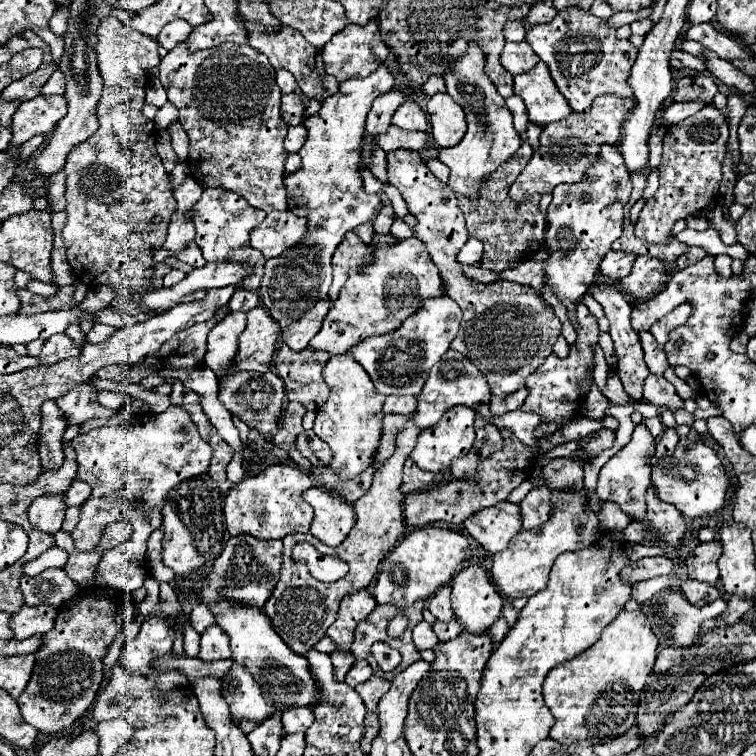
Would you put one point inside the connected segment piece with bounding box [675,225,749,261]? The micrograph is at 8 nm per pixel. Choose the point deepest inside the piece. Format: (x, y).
(709, 240)

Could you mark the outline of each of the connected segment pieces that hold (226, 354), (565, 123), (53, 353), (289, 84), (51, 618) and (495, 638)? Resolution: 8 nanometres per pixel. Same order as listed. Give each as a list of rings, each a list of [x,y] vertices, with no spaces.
[[[227,313],[207,337],[207,355],[203,363],[211,367],[219,377],[227,375],[235,363],[239,349],[239,335],[245,331],[245,313]]]
[[[599,95],[591,109],[585,113],[573,113],[571,117],[557,121],[555,125],[543,127],[541,145],[533,153],[531,161],[519,173],[515,183],[509,187],[509,197],[513,201],[527,201],[531,195],[551,193],[561,183],[581,181],[587,165],[595,161],[599,153],[599,145],[617,143],[621,137],[621,125],[627,119],[627,113],[635,107],[633,99],[623,99],[615,95]]]
[[[53,335],[43,345],[39,361],[41,365],[53,365],[69,357],[79,357],[79,353],[81,353],[81,347],[75,341],[71,341],[67,335]]]
[[[277,71],[277,85],[281,87],[281,93],[291,93],[295,91],[295,77],[287,71]]]
[[[23,605],[21,611],[11,617],[11,629],[15,633],[15,639],[21,641],[47,633],[55,625],[55,617],[57,617],[57,609],[51,609],[47,605],[39,605],[39,607]]]
[[[503,617],[491,625],[491,629],[487,633],[489,633],[491,641],[493,641],[493,647],[497,647],[503,641],[503,637],[507,635],[507,631],[509,631],[509,627],[507,627],[507,623],[505,623]]]

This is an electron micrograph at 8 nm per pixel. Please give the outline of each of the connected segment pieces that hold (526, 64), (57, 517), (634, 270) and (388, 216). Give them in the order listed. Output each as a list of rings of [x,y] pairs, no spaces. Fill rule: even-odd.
[[[527,41],[521,43],[505,43],[505,49],[501,53],[501,65],[511,73],[511,75],[521,75],[533,69],[539,63],[539,57],[531,49]]]
[[[47,495],[35,499],[29,507],[31,525],[35,525],[35,529],[49,535],[57,533],[61,529],[63,515],[65,515],[65,505],[61,499],[63,495]]]
[[[637,257],[631,267],[631,273],[627,277],[623,277],[617,283],[617,287],[621,289],[623,295],[633,295],[633,299],[639,301],[639,299],[647,299],[647,297],[655,295],[659,289],[663,291],[665,283],[667,283],[665,265],[661,261],[655,261],[649,257]]]
[[[385,203],[385,205],[381,205],[381,209],[377,211],[377,215],[373,219],[375,233],[389,233],[391,223],[393,223],[393,207],[389,203]]]

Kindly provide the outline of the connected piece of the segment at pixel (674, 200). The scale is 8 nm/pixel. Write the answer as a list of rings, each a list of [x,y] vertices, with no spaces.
[[[705,105],[693,117],[673,125],[663,139],[663,157],[659,165],[661,181],[653,199],[645,203],[635,225],[637,239],[645,243],[669,243],[675,221],[691,213],[703,211],[717,201],[721,187],[721,163],[725,159],[725,143],[729,137],[729,121],[715,105]]]

